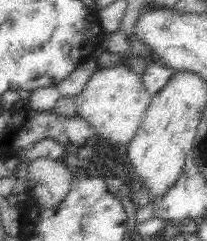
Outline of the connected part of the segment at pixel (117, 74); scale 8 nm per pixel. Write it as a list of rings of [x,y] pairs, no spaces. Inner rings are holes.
[[[118,60],[112,67],[91,73],[91,78],[74,102],[78,114],[91,124],[96,133],[117,145],[130,143],[149,107],[153,95],[143,86],[141,75]]]

